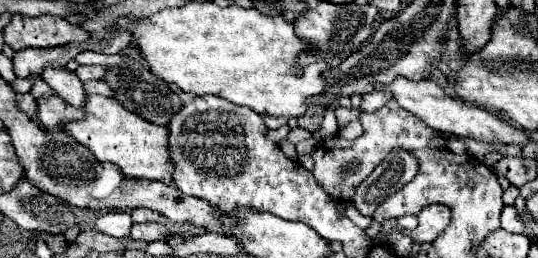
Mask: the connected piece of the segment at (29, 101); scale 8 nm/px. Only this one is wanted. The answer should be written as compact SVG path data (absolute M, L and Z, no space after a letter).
M30 93L16 95L16 105L18 105L18 109L22 113L26 113L28 117L34 117L34 113L36 113L36 99Z

